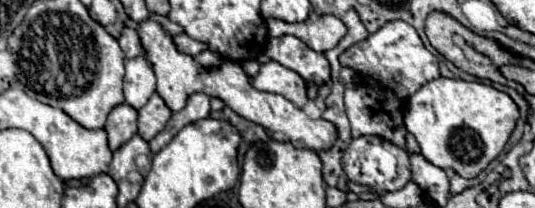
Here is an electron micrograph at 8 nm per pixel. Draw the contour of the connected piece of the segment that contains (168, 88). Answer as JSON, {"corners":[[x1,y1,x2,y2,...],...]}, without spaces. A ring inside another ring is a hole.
{"corners":[[146,20,140,24,138,28,138,34,140,34,140,40,142,40,142,46,146,48,146,60,152,64,154,68,154,74,156,74,156,92,166,100,166,106,172,110,172,112,178,112,186,106,186,100,190,94,194,92,204,92,208,96,214,96,214,98,220,98,224,100,236,114,240,114,242,118,254,122,254,124,260,124,264,126,266,130,272,130,272,132,280,132,284,134,288,140,298,140,302,142,306,148,310,150,330,150,334,146,334,142,338,140,338,130,332,122,328,120,314,120,310,116,306,116,306,112,298,106,294,106,290,100,286,100,284,96,280,94,270,94,270,92,260,92,256,90,248,76,244,74,242,66,238,62,222,62,218,70,208,70,204,66,200,66,192,56,188,54,182,54,176,50,174,42,172,42,172,36,168,36,162,26,154,20]]}

